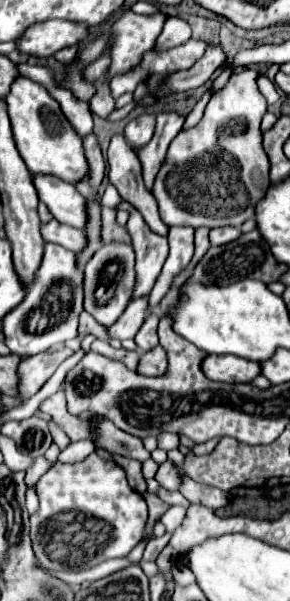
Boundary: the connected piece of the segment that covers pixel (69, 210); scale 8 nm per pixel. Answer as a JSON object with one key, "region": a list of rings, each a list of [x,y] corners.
{"region":[[[32,175],[32,183],[40,201],[48,207],[56,221],[70,227],[84,227],[86,199],[74,189],[74,185],[54,175]]]}

